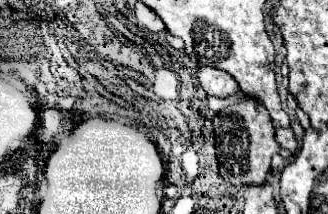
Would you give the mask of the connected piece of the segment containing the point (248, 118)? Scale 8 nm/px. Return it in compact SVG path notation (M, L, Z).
M244 96L240 104L222 108L214 116L212 124L214 124L216 158L220 164L220 176L228 180L232 186L266 182L266 174L270 172L270 160L280 150L280 146L274 140L274 124L268 116L268 110L252 96Z

